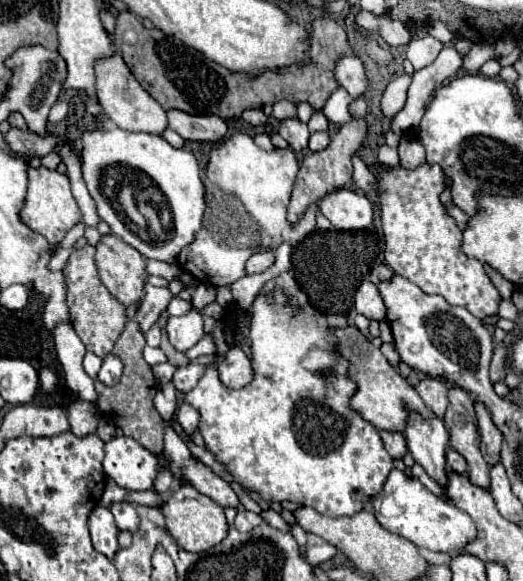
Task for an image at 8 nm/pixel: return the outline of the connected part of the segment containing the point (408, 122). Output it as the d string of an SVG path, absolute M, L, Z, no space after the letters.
M442 48L442 52L438 54L438 58L418 70L414 74L414 80L408 88L408 98L404 108L392 118L390 122L390 130L398 136L406 136L406 134L414 134L414 130L418 128L418 122L422 120L426 106L432 102L438 86L442 86L442 82L450 76L454 76L462 66L462 56L452 48Z

